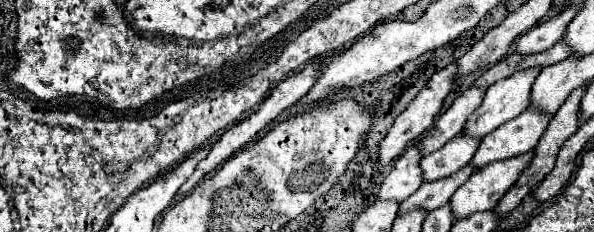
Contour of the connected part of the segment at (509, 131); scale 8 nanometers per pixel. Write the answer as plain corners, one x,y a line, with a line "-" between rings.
536,110
522,112
520,116
502,124
500,128
484,136
484,140
480,140
480,146
476,150
476,156
470,160
470,166
480,170
486,164
530,152
546,130
548,120
550,116
542,116

